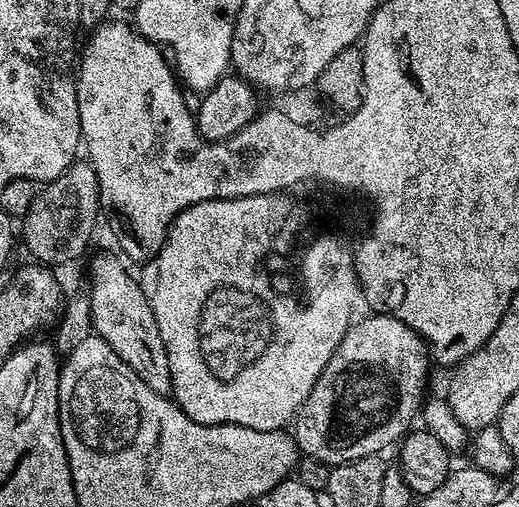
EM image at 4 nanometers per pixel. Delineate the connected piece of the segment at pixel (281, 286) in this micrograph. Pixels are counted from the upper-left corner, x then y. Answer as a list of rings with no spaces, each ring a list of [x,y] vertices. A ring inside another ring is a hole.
[[[302,182],[285,188],[279,196],[261,196],[261,199],[243,200],[237,203],[237,200],[217,200],[217,203],[212,203],[209,200],[204,200],[202,204],[192,204],[190,208],[185,208],[173,221],[169,235],[163,247],[161,247],[161,255],[156,257],[155,265],[157,264],[157,285],[154,286],[153,292],[151,288],[151,303],[153,306],[153,313],[157,315],[159,322],[159,330],[163,334],[163,342],[167,346],[167,358],[171,366],[171,374],[173,375],[173,390],[171,393],[172,399],[176,402],[182,410],[185,411],[186,416],[190,416],[195,422],[200,424],[238,424],[239,426],[247,426],[251,430],[267,430],[268,432],[276,432],[286,427],[285,423],[292,421],[297,415],[297,409],[300,408],[302,402],[309,397],[311,390],[315,386],[315,382],[321,377],[321,371],[327,366],[327,362],[331,358],[331,354],[335,354],[335,350],[339,346],[339,342],[345,336],[346,325],[342,324],[329,324],[329,315],[332,312],[349,312],[356,306],[357,300],[362,299],[361,284],[357,281],[357,265],[355,263],[355,235],[352,232],[354,209],[356,207],[354,197],[349,194],[342,194],[338,189],[332,186],[318,186],[313,182]],[[301,196],[321,196],[321,212],[301,212]],[[289,219],[293,219],[290,224],[287,234],[283,242],[273,244],[277,240],[277,235],[285,228],[285,223]]]

